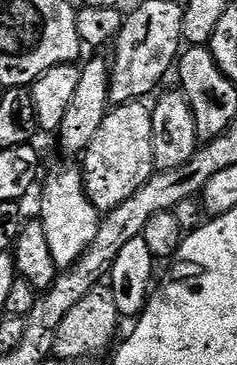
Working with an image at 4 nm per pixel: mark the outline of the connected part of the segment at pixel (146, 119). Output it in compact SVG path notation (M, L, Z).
M130 101L108 109L101 128L97 130L97 135L93 135L93 143L89 143L86 153L82 154L83 182L93 207L97 207L100 214L106 215L117 207L121 207L121 203L125 203L125 199L137 195L137 191L141 191L141 187L145 187L148 179L157 172L153 159L153 119L151 109L145 106L143 101Z

